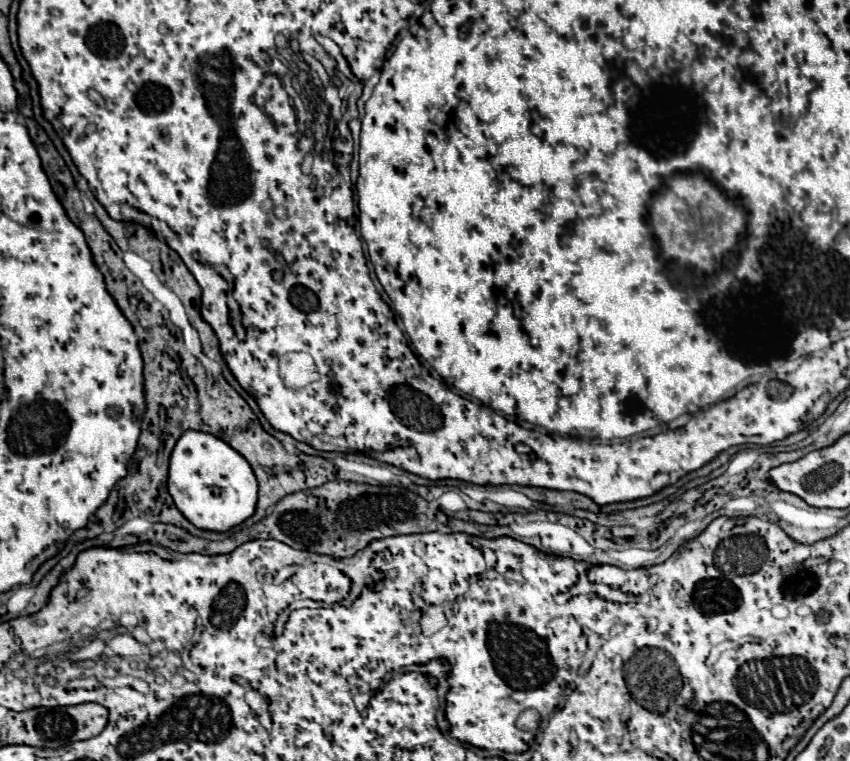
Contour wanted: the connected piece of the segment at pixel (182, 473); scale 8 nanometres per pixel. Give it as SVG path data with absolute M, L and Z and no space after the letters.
M186 431L172 455L168 467L168 493L178 511L198 529L228 531L254 515L258 501L258 483L248 461L222 439L202 433Z

